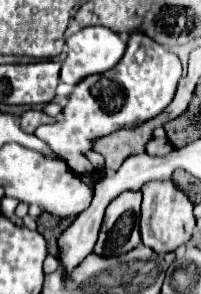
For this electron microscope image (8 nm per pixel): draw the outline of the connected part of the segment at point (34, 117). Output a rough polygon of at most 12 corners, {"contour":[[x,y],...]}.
{"contour":[[28,109],[20,125],[26,133],[34,133],[38,125],[56,119],[40,109]]}

